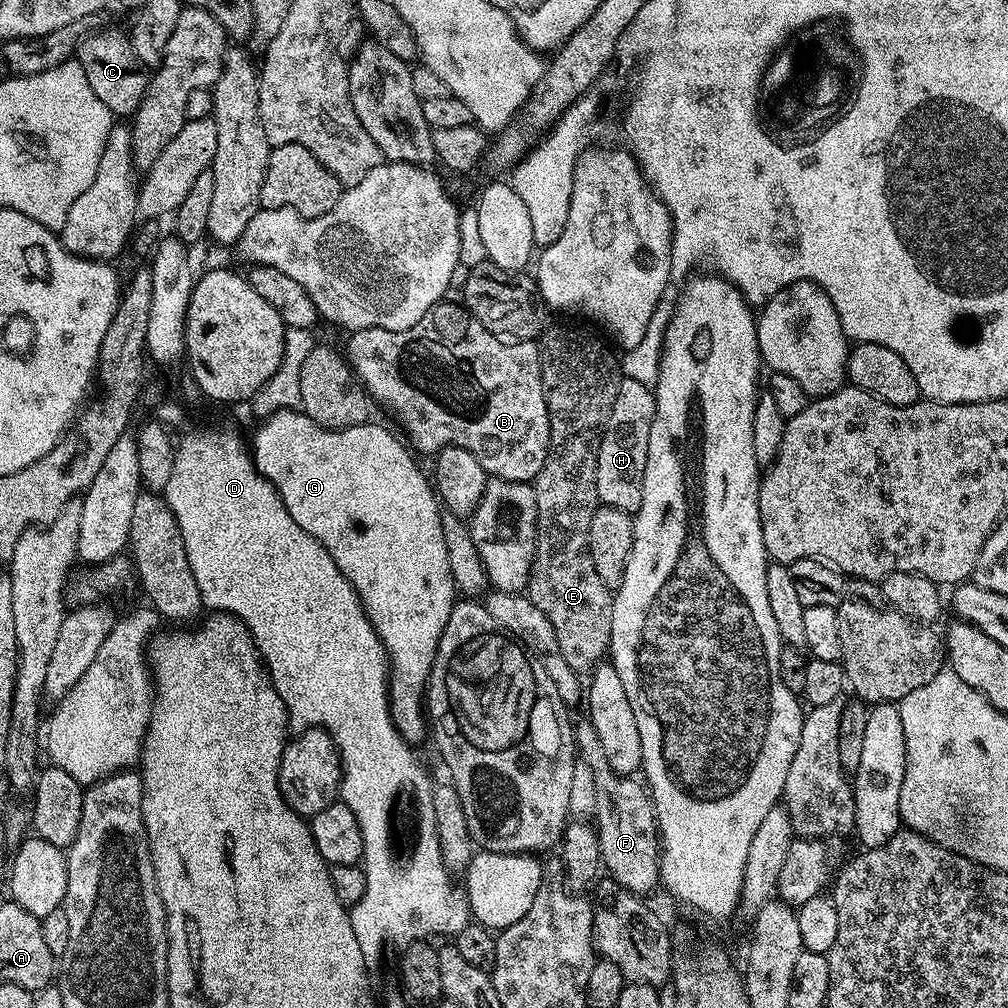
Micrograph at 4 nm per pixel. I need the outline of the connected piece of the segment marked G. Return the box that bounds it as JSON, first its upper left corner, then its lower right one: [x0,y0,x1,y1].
[250,410,458,742]

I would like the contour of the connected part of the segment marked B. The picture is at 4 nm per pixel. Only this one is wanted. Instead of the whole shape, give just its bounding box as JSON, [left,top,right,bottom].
[346,302,550,484]

